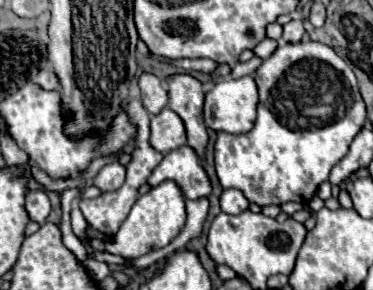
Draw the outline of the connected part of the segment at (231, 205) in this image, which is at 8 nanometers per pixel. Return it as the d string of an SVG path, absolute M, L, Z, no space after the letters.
M234 188L224 190L220 196L220 206L222 206L222 212L226 212L226 214L240 214L240 212L248 210L248 204L250 202L244 198L244 194Z

